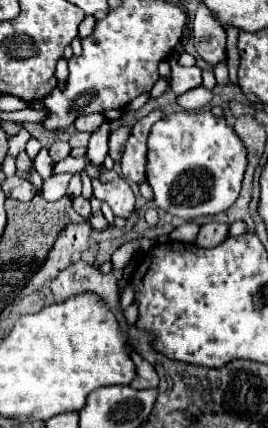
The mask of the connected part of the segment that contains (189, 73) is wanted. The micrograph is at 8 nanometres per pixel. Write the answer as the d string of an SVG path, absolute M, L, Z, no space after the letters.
M170 60L170 66L172 66L172 80L170 80L170 88L176 96L192 90L192 88L198 88L202 84L202 72L198 66L192 66L192 68L184 68L178 64L178 60Z

